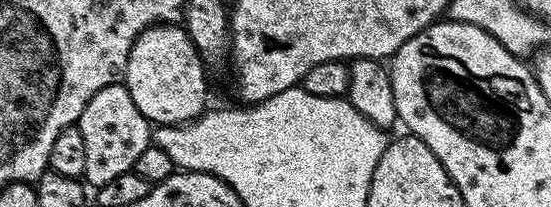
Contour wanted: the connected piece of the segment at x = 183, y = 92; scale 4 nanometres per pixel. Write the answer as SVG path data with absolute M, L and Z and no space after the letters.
M179 24L150 26L131 46L125 85L133 104L141 108L147 121L160 126L182 126L208 109L207 74L203 59Z

